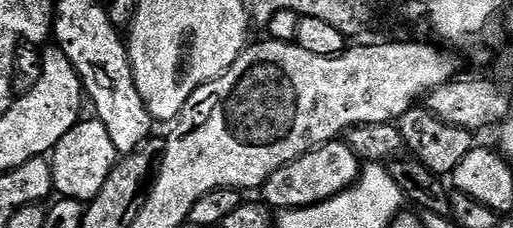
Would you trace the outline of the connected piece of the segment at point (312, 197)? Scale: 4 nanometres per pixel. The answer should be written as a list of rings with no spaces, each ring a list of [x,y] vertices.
[[[338,138],[332,140],[330,144],[324,144],[299,158],[295,158],[295,162],[287,162],[287,166],[279,166],[279,170],[275,170],[275,174],[271,174],[271,178],[267,178],[267,182],[261,185],[259,195],[262,197],[260,199],[273,210],[275,208],[277,208],[276,210],[312,208],[314,204],[322,204],[346,192],[361,177],[362,167],[363,161],[355,158],[355,154],[351,154],[344,139]]]

